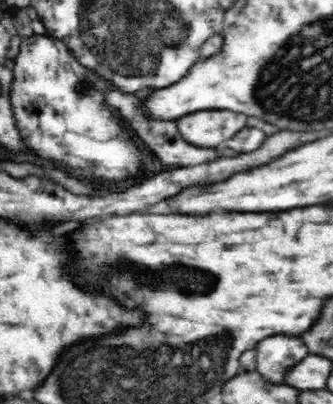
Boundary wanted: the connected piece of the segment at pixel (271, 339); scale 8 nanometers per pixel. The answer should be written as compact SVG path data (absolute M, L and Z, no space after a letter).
M284 334L268 336L262 342L258 342L255 368L264 381L268 379L270 383L286 385L285 372L308 356L308 353L302 338Z

